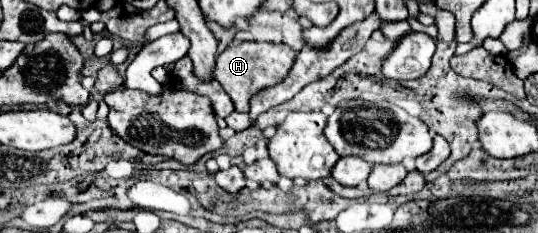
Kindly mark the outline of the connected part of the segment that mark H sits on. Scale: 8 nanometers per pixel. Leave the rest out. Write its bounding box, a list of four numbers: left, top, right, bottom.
[215,42,295,112]

